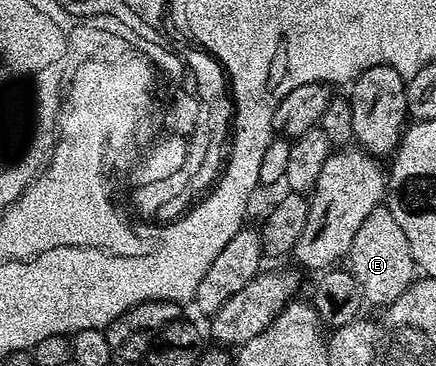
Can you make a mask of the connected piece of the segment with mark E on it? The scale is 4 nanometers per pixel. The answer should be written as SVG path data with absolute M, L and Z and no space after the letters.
M387 206L375 207L370 213L370 217L366 217L366 221L362 221L362 226L358 229L358 233L354 233L354 241L348 250L346 267L351 271L354 281L358 281L358 289L365 304L389 305L396 298L401 297L402 293L406 292L413 280L417 278L418 268L410 253L410 241L406 241L406 233L402 233L402 225L398 225L398 221L394 221L394 213L390 213Z

